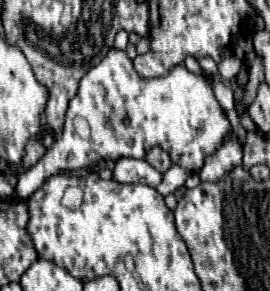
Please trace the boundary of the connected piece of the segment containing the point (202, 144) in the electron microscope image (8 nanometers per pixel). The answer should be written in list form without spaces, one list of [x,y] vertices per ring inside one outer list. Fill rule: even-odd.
[[[111,50],[101,64],[91,68],[79,84],[77,96],[69,102],[63,134],[45,152],[45,156],[29,168],[17,182],[17,198],[27,200],[51,176],[87,168],[103,158],[145,158],[147,150],[161,146],[171,160],[189,172],[203,166],[205,156],[213,154],[221,140],[231,132],[231,124],[213,96],[211,82],[199,82],[185,66],[173,68],[161,80],[141,80],[133,72],[133,62],[125,52]],[[75,118],[83,118],[89,126],[87,138],[77,132]]]

